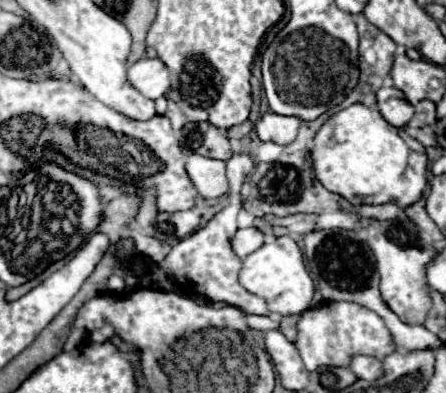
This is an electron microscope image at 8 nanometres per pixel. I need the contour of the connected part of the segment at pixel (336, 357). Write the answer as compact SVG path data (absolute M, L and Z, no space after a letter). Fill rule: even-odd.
M325 302L317 308L305 310L297 322L295 346L309 372L319 366L349 366L349 360L355 354L367 354L381 360L397 350L385 322L375 312L349 302Z

